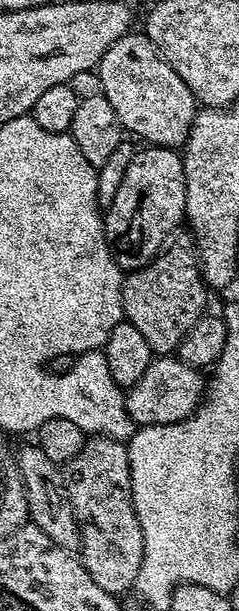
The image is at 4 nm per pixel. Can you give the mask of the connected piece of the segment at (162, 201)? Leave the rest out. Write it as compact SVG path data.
M145 147L145 150L134 152L131 167L115 191L115 199L104 210L105 238L117 265L122 271L141 269L157 258L158 253L166 248L169 236L185 221L185 163L182 154L175 149Z

